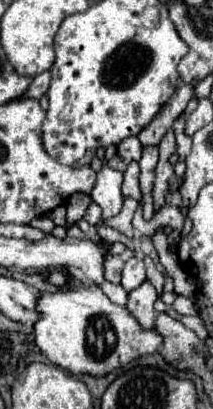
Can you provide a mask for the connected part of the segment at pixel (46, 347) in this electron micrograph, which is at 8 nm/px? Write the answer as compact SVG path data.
M78 286L70 290L42 292L36 304L40 314L34 324L34 340L48 360L72 374L106 376L122 364L152 354L162 348L162 336L152 328L146 330L122 306L112 304L100 286Z

